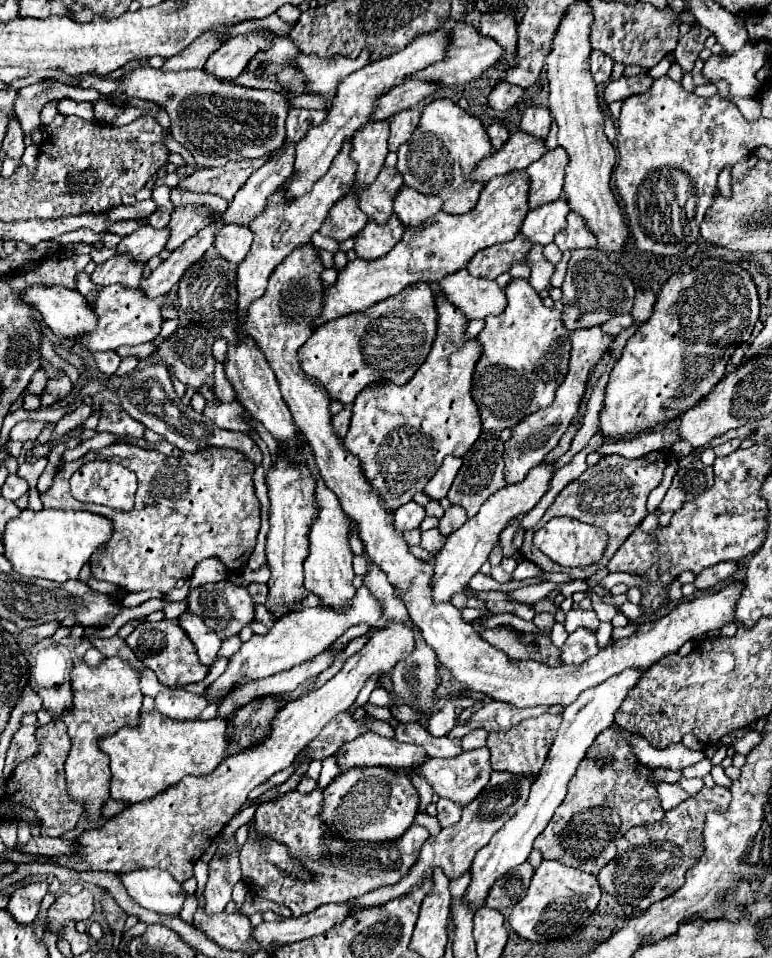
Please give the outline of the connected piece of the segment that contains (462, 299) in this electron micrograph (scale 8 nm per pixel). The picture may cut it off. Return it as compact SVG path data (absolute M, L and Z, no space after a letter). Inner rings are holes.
M467 270L445 276L439 282L439 292L459 308L467 320L487 318L505 310L505 294L497 282L471 276Z

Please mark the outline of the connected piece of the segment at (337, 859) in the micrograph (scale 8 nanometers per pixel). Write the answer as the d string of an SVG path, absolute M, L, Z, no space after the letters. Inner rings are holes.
M315 786L315 790L309 794L291 790L275 800L261 802L255 812L257 834L245 842L239 854L241 868L243 868L243 882L257 896L291 908L293 916L311 912L321 904L349 900L353 896L371 892L373 888L397 884L417 862L417 856L421 854L421 848L429 838L427 828L413 824L399 840L391 840L385 844L347 844L327 834L323 820L319 820L319 810L323 802L321 796L323 796L321 788ZM263 834L273 834L283 844L287 844L293 854L301 854L305 868L315 872L315 878L311 882L299 882L295 878L287 878L279 868L267 862L261 856L261 846L257 844L257 838Z

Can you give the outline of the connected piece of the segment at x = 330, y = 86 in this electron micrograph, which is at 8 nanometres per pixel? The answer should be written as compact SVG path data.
M361 52L359 58L333 58L333 60L315 60L315 56L299 54L293 60L307 78L307 92L323 94L327 100L333 100L339 80L347 78L351 72L369 64L369 52Z

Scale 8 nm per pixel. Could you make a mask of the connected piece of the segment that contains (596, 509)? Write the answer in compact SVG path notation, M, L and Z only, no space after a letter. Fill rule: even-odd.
M657 450L657 452L649 452L641 458L635 458L635 460L627 460L619 454L611 454L611 456L601 456L601 460L587 468L577 480L569 482L561 494L555 498L555 502L547 508L545 516L541 518L541 522L527 530L525 532L525 540L523 540L523 548L521 548L521 554L523 558L535 562L541 570L547 570L547 572L565 572L565 574L571 574L571 578L589 578L591 574L595 574L599 568L605 568L607 566L607 560L613 558L613 554L617 552L617 548L631 536L631 532L641 524L641 520L647 516L647 496L653 488L659 486L661 478L663 478L663 470L667 468L669 464L669 456L665 450ZM555 516L573 516L575 520L581 520L581 522L591 522L591 524L599 524L601 528L607 530L609 534L609 544L607 544L607 550L605 550L605 556L601 558L599 564L593 564L593 566L587 566L587 568L563 568L563 566L557 566L549 556L545 556L543 552L539 552L533 542L531 542L531 536L535 530L541 528L541 524L545 524L547 520L555 518Z

